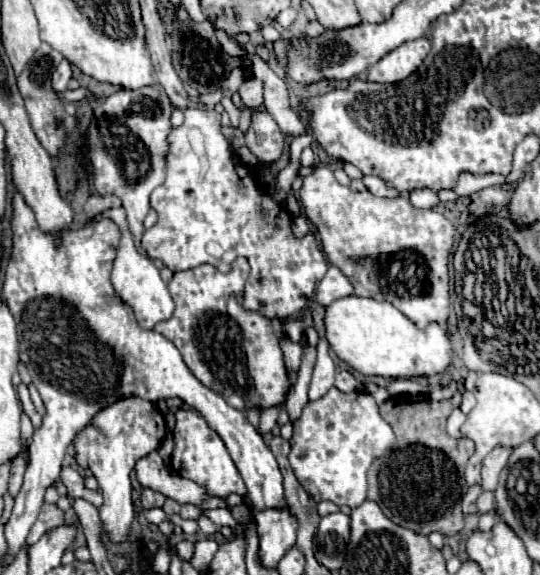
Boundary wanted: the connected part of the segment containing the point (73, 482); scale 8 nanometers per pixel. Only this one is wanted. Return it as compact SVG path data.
M65 466L65 468L61 470L61 482L65 484L67 494L69 494L71 498L85 498L85 500L89 500L91 504L95 504L97 508L101 506L103 496L101 496L99 492L87 490L87 488L83 486L83 476L79 476L79 472L77 472L75 468Z

